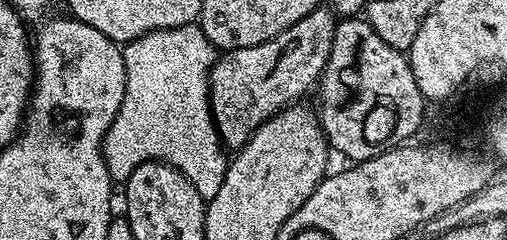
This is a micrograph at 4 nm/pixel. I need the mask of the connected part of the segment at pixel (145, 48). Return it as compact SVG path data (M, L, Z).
M193 23L142 35L127 42L122 52L126 63L126 91L122 107L118 107L118 115L114 115L114 123L110 123L104 136L104 162L113 182L124 183L134 167L142 163L165 161L182 171L205 199L218 195L218 187L222 187L222 179L226 179L230 157L212 119L212 102L208 99L208 75L218 60L216 46L206 39L199 24Z

